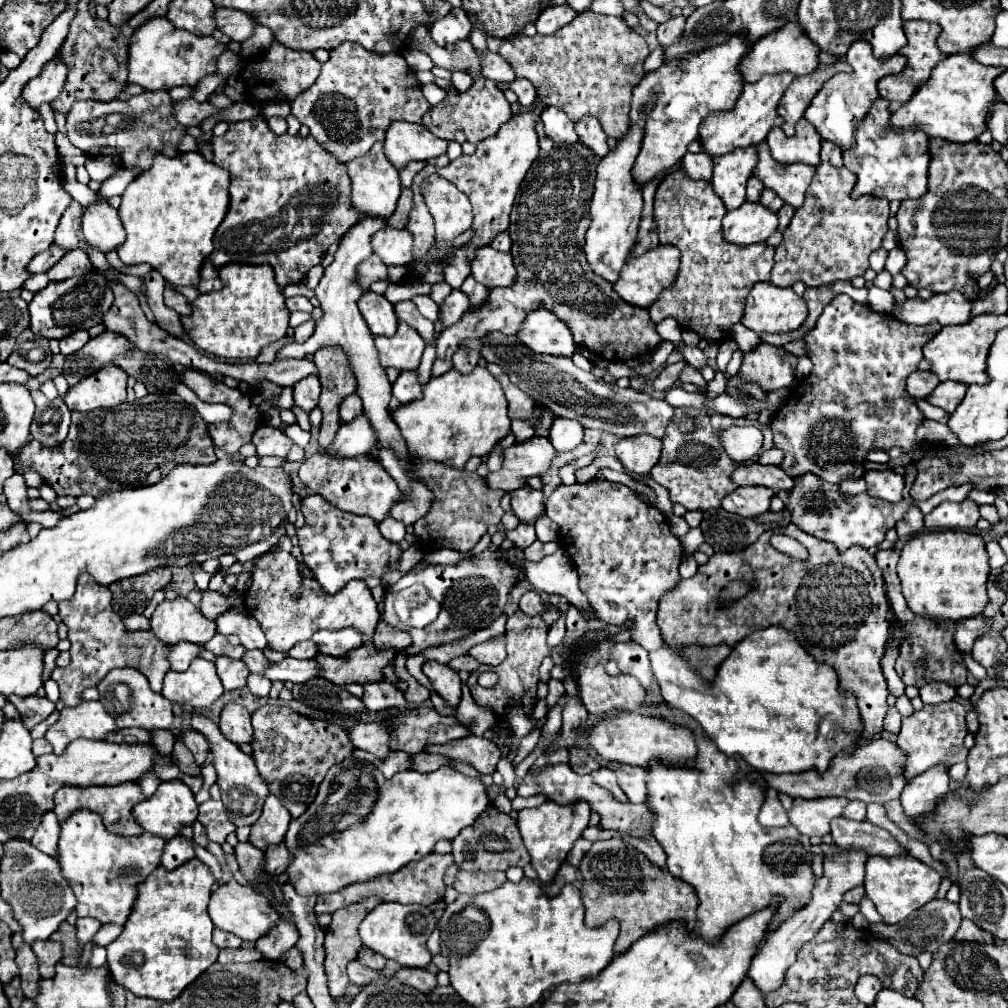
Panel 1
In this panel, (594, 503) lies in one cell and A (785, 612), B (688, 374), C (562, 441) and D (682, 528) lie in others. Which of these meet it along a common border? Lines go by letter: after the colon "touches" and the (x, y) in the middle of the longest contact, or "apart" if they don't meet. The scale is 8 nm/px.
A: touches (657, 611)
B: apart
C: apart
D: touches (670, 530)

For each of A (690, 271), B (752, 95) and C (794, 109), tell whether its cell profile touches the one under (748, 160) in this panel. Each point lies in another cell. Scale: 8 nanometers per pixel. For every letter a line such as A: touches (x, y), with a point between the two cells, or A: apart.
A: touches (718, 196)
B: touches (734, 149)
C: apart

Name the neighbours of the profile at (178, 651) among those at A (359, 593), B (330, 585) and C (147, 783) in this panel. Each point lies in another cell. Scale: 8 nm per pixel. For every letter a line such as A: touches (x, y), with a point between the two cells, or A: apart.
A: apart
B: apart
C: apart

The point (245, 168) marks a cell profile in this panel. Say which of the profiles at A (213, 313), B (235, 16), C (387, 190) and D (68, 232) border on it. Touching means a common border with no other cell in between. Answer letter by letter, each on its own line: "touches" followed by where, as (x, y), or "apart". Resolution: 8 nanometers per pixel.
A: touches (256, 264)
B: apart
C: touches (350, 192)
D: apart

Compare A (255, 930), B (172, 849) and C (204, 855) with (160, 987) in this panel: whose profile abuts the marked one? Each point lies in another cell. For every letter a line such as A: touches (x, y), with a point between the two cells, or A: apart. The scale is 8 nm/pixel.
A: touches (207, 910)
B: touches (177, 867)
C: touches (208, 867)

